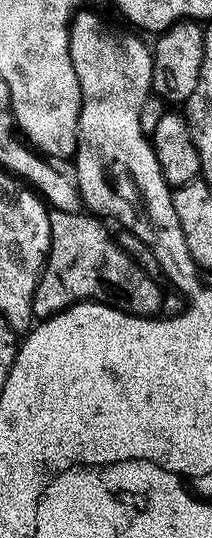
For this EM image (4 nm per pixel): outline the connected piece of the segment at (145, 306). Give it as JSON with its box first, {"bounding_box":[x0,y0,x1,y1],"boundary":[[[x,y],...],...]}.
{"bounding_box":[34,210,160,318],"boundary":[[[81,210],[76,213],[49,211],[50,234],[52,245],[48,251],[48,258],[44,261],[44,270],[40,273],[40,280],[36,283],[36,299],[34,312],[37,317],[47,318],[56,316],[73,304],[81,302],[99,302],[111,304],[131,316],[155,317],[160,308],[160,288],[157,277],[151,276],[138,262],[134,262],[116,243],[113,233],[104,229],[105,221]]]}

